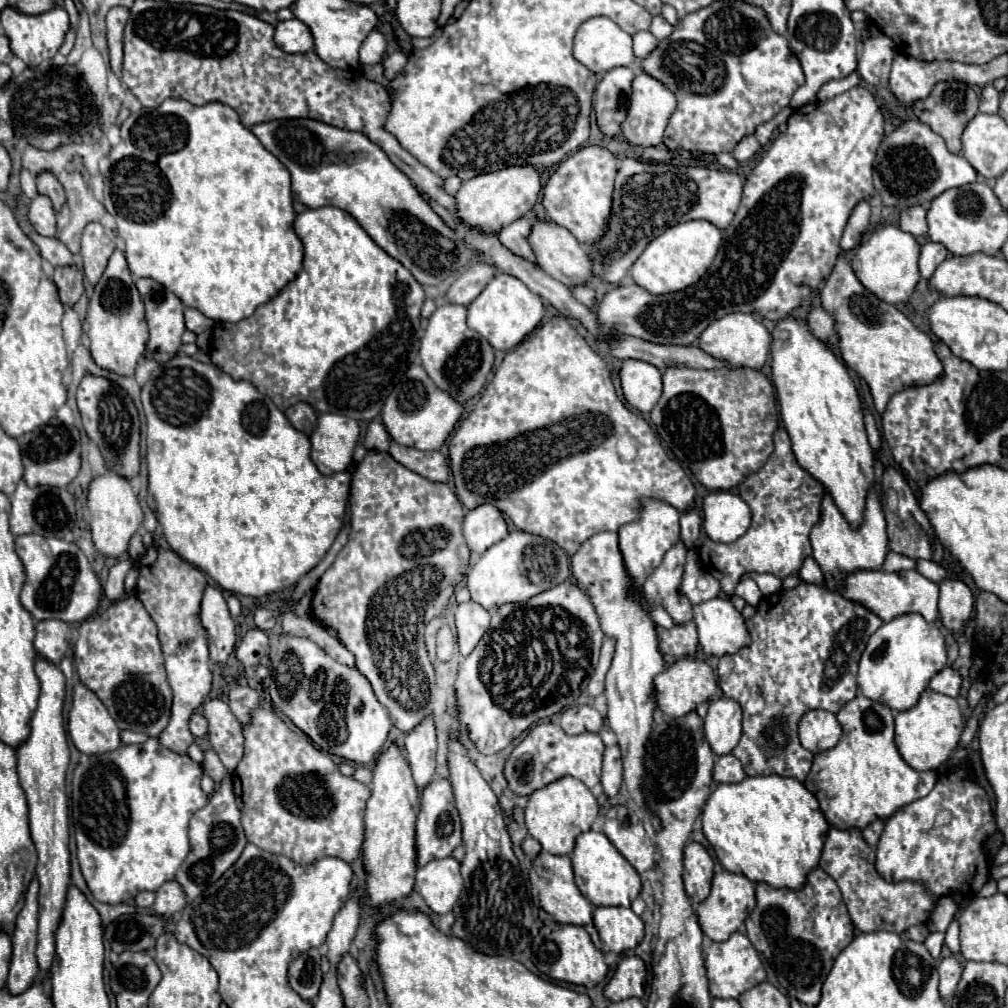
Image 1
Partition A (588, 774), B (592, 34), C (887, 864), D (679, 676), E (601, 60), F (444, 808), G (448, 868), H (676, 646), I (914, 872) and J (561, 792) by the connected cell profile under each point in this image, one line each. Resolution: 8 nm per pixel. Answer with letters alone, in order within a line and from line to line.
A
B E
C I
D
F
G
H
J

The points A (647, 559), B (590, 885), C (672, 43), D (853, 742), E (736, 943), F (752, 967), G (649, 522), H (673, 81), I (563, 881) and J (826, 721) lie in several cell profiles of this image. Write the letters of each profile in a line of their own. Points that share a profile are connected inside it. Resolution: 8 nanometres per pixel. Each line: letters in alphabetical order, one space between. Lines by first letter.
A G
B
C H
D
E F
I
J

